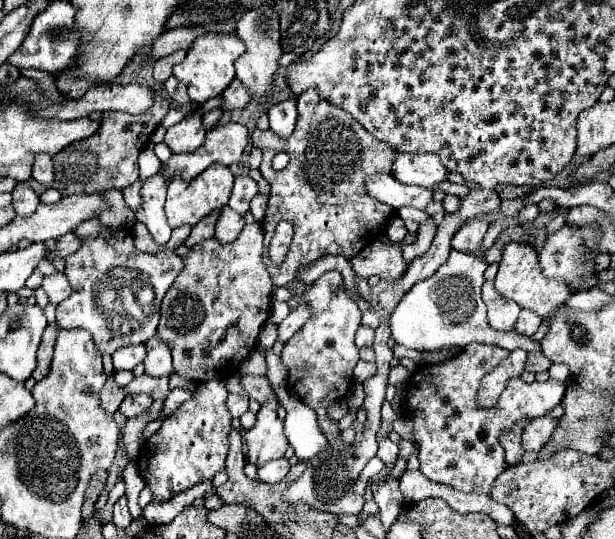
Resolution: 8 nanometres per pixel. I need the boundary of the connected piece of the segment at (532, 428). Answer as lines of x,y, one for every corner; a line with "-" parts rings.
551,416
531,420
523,432
523,448
527,452
539,452
541,446
545,446
549,436
553,434
555,426
557,426
557,418

